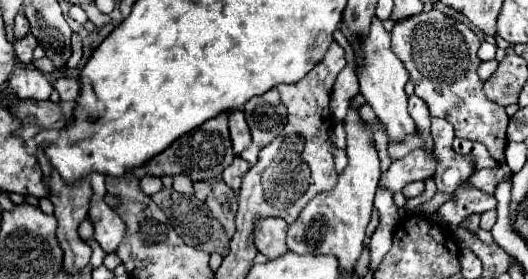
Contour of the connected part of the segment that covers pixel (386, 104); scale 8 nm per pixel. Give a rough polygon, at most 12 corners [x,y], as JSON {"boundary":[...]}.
{"boundary":[[379,18],[361,42],[361,94],[401,142],[417,132],[409,80]]}

